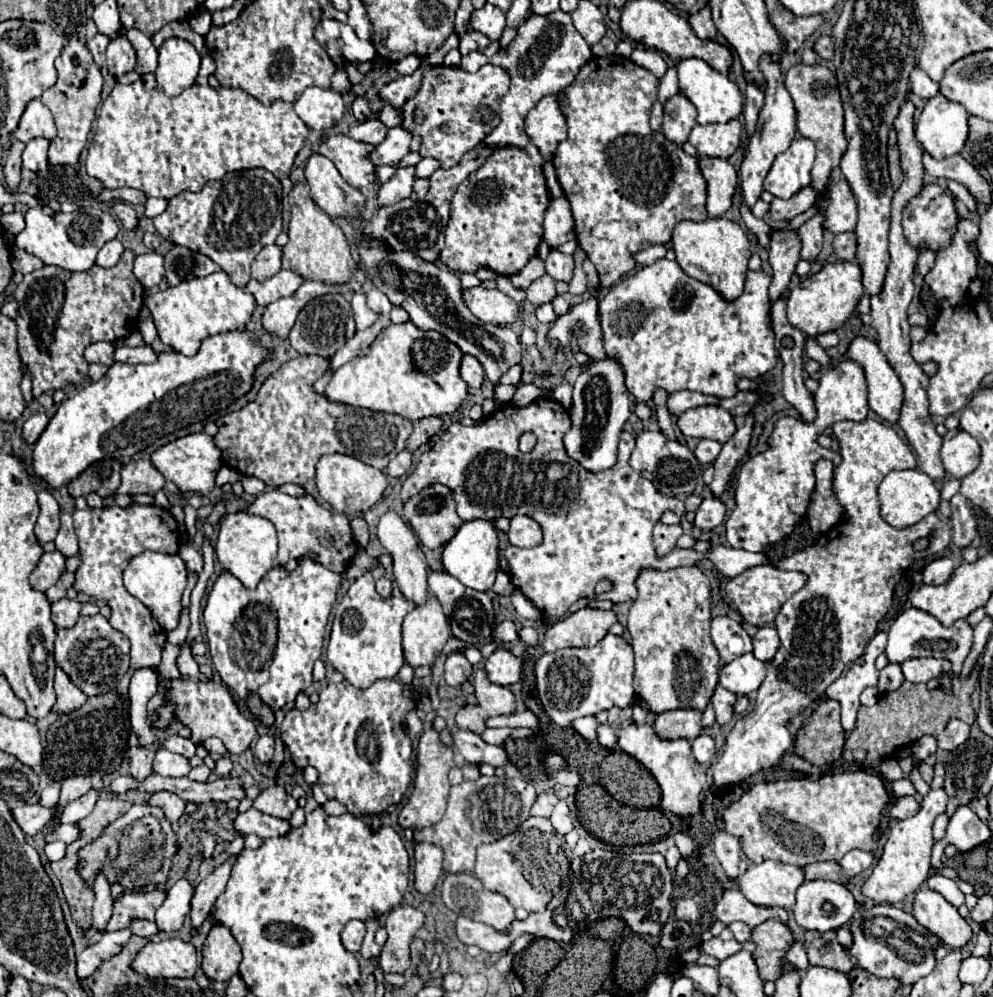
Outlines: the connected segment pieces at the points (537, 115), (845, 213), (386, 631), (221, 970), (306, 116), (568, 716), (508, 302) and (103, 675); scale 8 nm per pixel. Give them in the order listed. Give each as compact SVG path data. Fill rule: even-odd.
M548 95L536 103L536 107L526 117L526 135L532 145L538 147L544 161L554 157L560 141L566 137L566 119L560 111L556 95Z
M840 179L830 189L830 203L828 209L824 211L824 227L830 229L832 233L854 231L856 219L858 219L856 199L846 179Z
M364 573L350 585L348 593L334 611L332 633L326 649L328 661L358 689L366 689L378 679L396 677L404 665L402 619L412 609L414 603L402 595L392 595L388 599L380 597L374 589L372 573Z
M216 923L202 947L202 971L212 981L228 981L238 973L242 953L238 941L232 937L230 929Z
M308 87L294 103L294 111L310 129L326 131L342 117L344 101L342 95L332 89Z
M608 633L594 647L582 649L560 649L546 653L536 661L536 689L542 707L552 723L570 727L578 717L596 715L614 705L624 709L634 701L632 675L634 675L634 653L624 637Z
M484 287L462 289L462 299L466 307L484 323L508 325L516 321L518 305L498 289L484 289Z
M98 615L80 617L72 629L60 629L54 647L56 667L60 667L70 681L88 697L104 695L116 689L130 663L130 641L124 633L110 627L108 619Z

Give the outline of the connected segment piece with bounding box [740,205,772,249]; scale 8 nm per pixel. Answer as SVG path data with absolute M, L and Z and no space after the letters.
M742 205L740 213L742 213L742 219L744 219L746 227L748 227L748 229L750 229L756 237L758 237L758 243L760 243L762 247L766 247L766 249L768 249L768 245L770 245L770 231L772 231L772 227L770 227L770 225L766 225L762 219L756 219L756 217L752 215L750 207L746 207L746 205Z

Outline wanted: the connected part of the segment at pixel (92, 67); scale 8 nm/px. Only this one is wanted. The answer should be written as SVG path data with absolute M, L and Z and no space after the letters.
M80 39L68 41L60 57L56 59L56 71L58 71L56 85L46 89L40 97L42 103L52 111L56 127L58 127L58 135L50 141L48 163L50 165L74 165L78 163L80 153L84 151L86 137L90 133L92 121L96 119L96 107L100 105L104 79L102 79L100 67L94 63L88 47Z

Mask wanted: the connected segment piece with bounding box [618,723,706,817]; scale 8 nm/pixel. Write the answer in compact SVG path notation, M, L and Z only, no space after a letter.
M632 723L626 729L622 729L622 733L618 735L618 749L636 757L654 775L662 793L662 801L660 801L662 811L670 811L682 817L692 817L702 813L702 789L706 783L706 773L702 765L694 759L688 739L666 741L654 733L652 725L638 727Z

